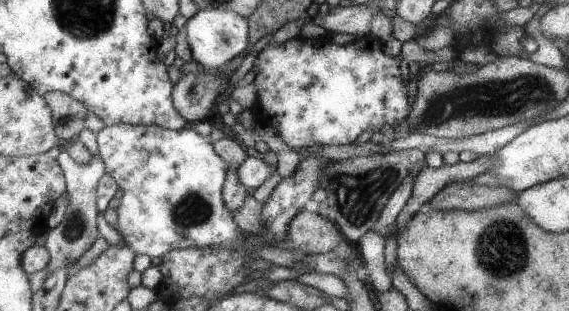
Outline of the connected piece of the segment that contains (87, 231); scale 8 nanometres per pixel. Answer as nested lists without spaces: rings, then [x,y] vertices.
[[[65,149],[64,152],[59,153],[57,161],[65,170],[67,191],[71,194],[71,204],[66,211],[64,220],[47,232],[45,244],[51,252],[51,261],[47,266],[49,272],[59,271],[69,263],[78,262],[99,237],[98,222],[96,222],[99,211],[97,188],[101,178],[108,173],[106,161],[100,154],[94,155],[89,163],[82,164],[77,163]]]

